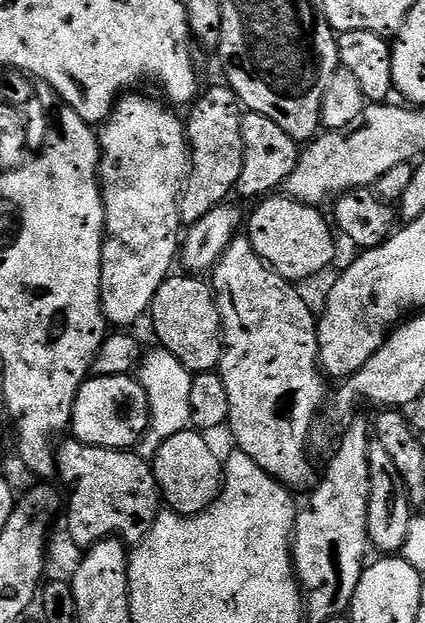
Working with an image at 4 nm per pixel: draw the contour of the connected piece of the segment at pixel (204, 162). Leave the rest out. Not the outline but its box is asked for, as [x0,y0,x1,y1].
[179,83,243,227]

